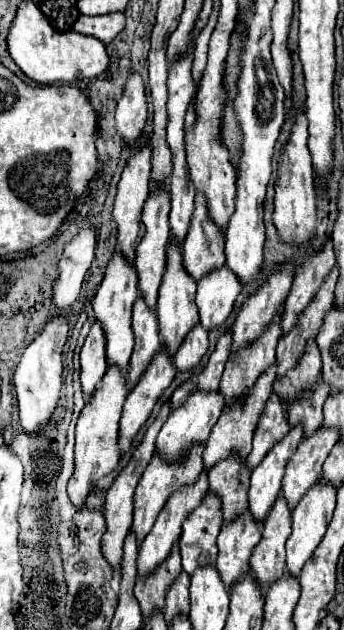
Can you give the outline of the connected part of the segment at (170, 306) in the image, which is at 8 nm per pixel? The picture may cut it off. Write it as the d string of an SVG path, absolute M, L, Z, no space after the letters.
M172 240L168 244L166 272L164 272L158 302L156 302L156 312L158 312L158 322L160 322L160 336L162 336L170 356L174 356L174 350L178 348L178 344L182 344L182 338L190 332L190 328L198 324L198 310L196 310L194 294L196 294L196 280L182 266L182 248Z

